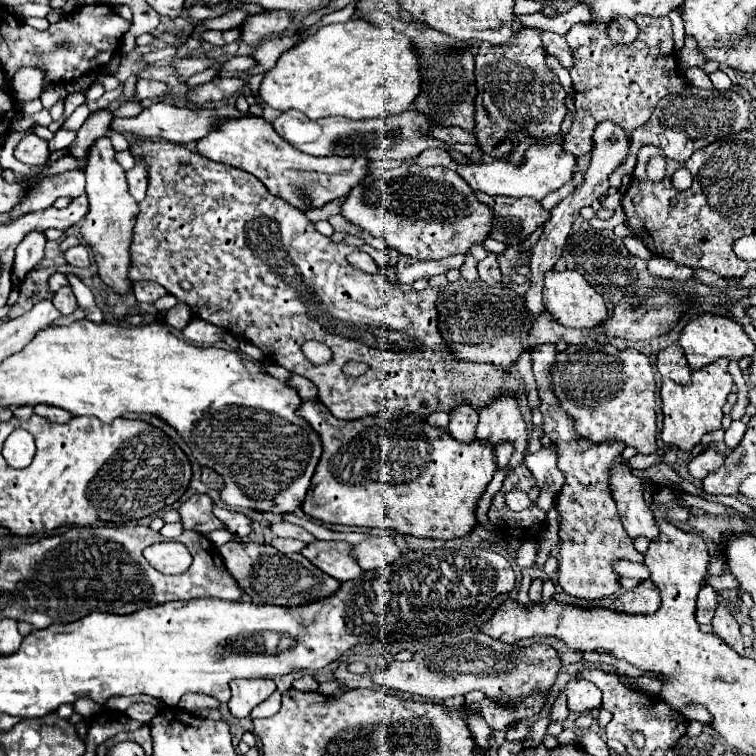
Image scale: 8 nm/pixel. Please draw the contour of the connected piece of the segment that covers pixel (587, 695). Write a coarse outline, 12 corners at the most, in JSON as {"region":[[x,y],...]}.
{"region":[[581,678],[565,686],[567,708],[585,714],[601,706],[601,690]]}

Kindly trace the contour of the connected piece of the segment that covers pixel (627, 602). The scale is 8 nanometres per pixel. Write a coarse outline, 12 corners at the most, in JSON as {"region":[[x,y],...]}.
{"region":[[651,580],[621,594],[615,610],[653,614],[661,598]]}

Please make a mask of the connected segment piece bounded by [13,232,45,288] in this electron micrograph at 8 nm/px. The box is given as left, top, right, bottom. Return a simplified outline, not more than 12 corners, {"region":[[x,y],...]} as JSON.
{"region":[[31,232],[17,246],[15,288],[39,264],[45,236]]}

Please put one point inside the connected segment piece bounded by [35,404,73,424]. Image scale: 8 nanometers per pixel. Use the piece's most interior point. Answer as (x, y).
(56, 414)

